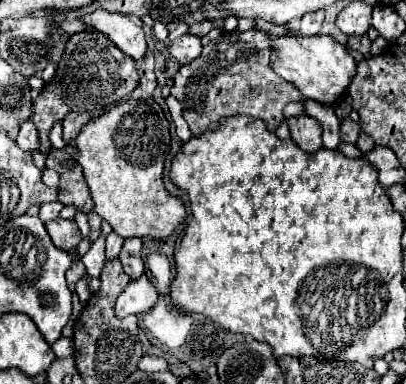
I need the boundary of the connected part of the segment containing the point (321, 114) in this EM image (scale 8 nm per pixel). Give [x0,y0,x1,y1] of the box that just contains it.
[305,100,341,150]

